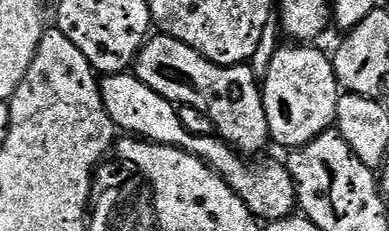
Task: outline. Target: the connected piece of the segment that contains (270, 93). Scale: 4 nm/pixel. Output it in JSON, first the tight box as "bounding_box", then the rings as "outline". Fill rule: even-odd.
{"bounding_box":[262,43,342,151],"outline":[[[284,43],[270,59],[270,71],[262,78],[268,135],[284,151],[301,149],[336,124],[338,99],[342,95],[336,82],[331,56],[308,43]]]}

